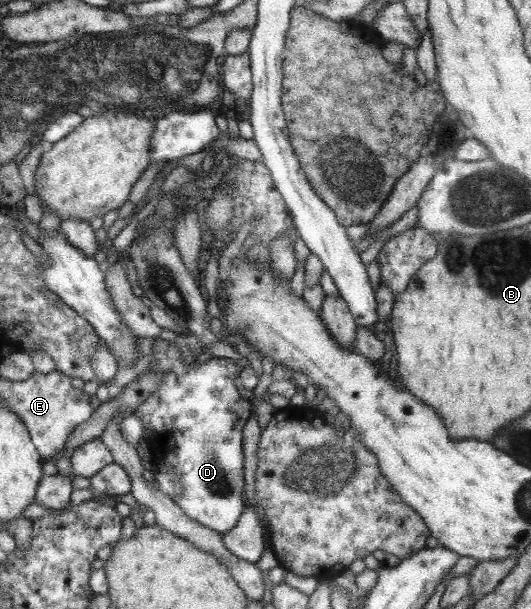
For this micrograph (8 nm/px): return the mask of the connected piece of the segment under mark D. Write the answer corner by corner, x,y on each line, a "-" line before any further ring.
151,339
146,341
145,350
153,355
148,368
143,374
159,374
158,387
151,393
149,398
143,401
133,412
133,415
140,417
144,430
153,430
144,441
151,449
153,458
153,472
156,472
159,465
165,465
168,471
176,474
182,484
182,493
174,496
172,501
189,518
223,535
237,524
240,514
244,511
241,494
244,492
244,474
242,472
243,426
249,416
250,402
243,400
233,384
233,378
239,375
234,362
224,357
203,357
200,361
193,359
193,362
185,366
183,364
180,350
174,343
163,342
163,340

